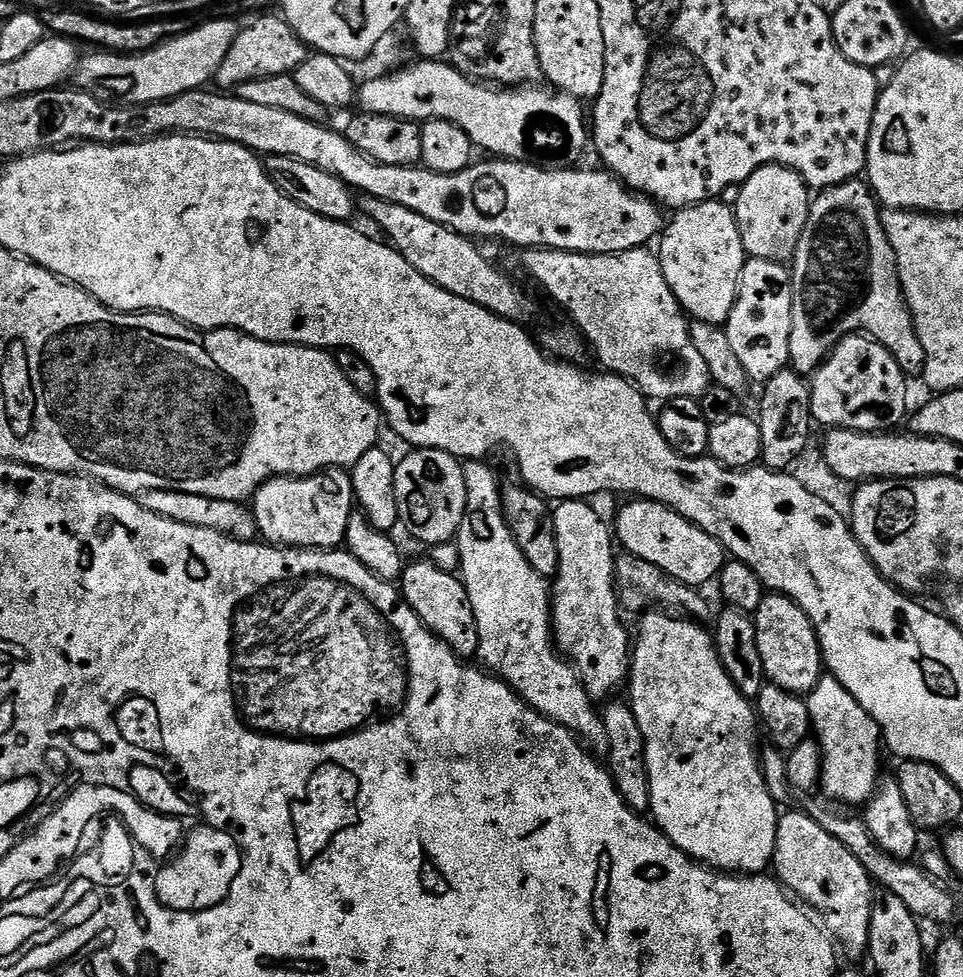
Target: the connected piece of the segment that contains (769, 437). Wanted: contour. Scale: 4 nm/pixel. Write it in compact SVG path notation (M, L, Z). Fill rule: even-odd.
M786 367L774 378L763 381L760 392L760 429L762 430L763 467L774 472L791 469L791 464L808 448L808 439L812 436L814 421L812 419L812 389L805 377L799 376Z

